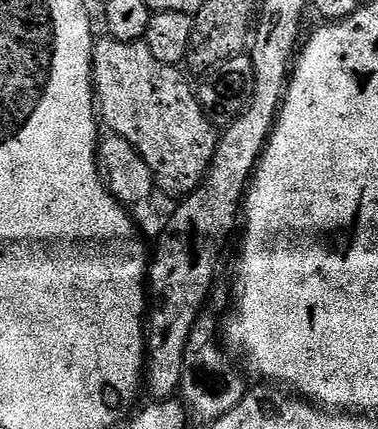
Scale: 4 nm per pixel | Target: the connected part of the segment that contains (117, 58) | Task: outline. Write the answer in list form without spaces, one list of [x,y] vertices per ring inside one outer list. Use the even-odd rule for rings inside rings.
[[[99,40],[94,46],[92,56],[92,88],[96,102],[96,113],[101,124],[106,125],[111,134],[132,143],[134,150],[148,163],[150,174],[154,176],[159,190],[171,193],[174,199],[181,198],[197,187],[205,177],[212,155],[218,146],[219,130],[214,122],[206,117],[200,107],[192,85],[186,82],[183,71],[177,65],[160,63],[152,51],[148,51],[145,40],[116,41]]]

